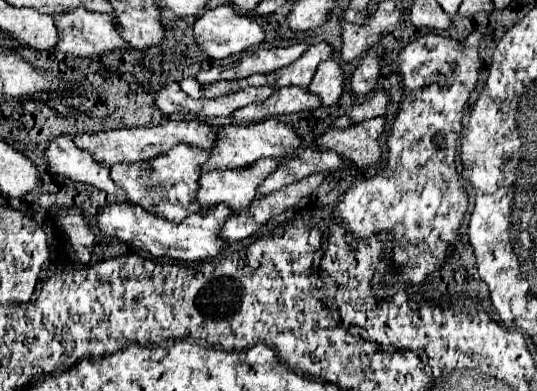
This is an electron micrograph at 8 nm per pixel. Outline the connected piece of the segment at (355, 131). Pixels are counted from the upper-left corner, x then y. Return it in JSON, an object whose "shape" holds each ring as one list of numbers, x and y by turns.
{"shape":[[368,119,348,129,328,129,316,137,318,149,330,149,354,161,358,167,376,163,380,159,378,137,384,131,384,119]]}

